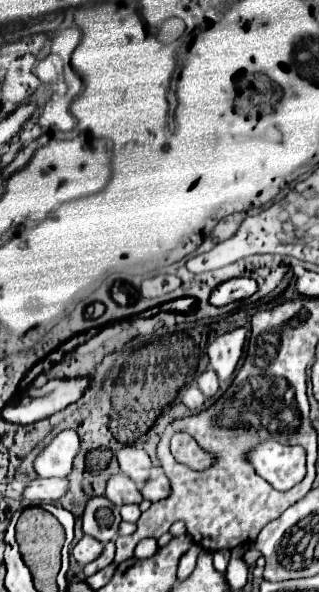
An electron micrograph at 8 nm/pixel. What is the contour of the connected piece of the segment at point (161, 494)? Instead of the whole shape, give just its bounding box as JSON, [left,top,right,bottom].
[142,467,170,503]

